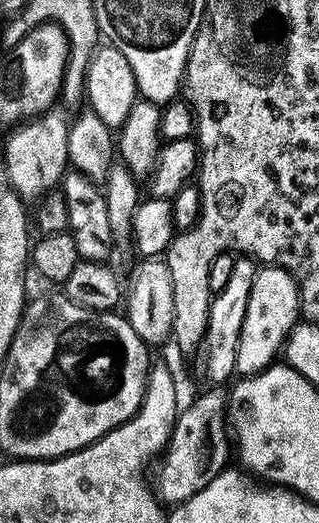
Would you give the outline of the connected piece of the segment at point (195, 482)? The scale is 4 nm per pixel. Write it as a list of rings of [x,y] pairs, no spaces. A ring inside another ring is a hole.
[[[210,387],[190,406],[178,414],[178,421],[170,436],[170,442],[160,457],[156,493],[167,506],[173,507],[181,501],[192,499],[196,491],[208,487],[216,475],[227,468],[226,461],[232,457],[232,437],[228,432],[228,393],[222,387]],[[162,461],[162,466],[161,465]]]

